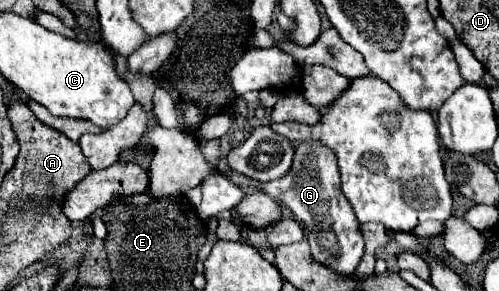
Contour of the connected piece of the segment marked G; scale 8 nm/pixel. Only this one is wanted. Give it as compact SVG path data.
M302 141L294 149L294 163L286 177L270 183L254 183L252 179L246 179L244 175L232 171L230 179L238 185L250 185L266 191L274 201L280 201L286 205L296 219L304 225L306 241L312 247L314 259L318 263L344 273L352 275L362 259L364 253L364 239L358 229L358 219L354 217L352 205L348 203L346 195L342 193L342 181L338 171L338 161L334 151L326 147L322 141Z

